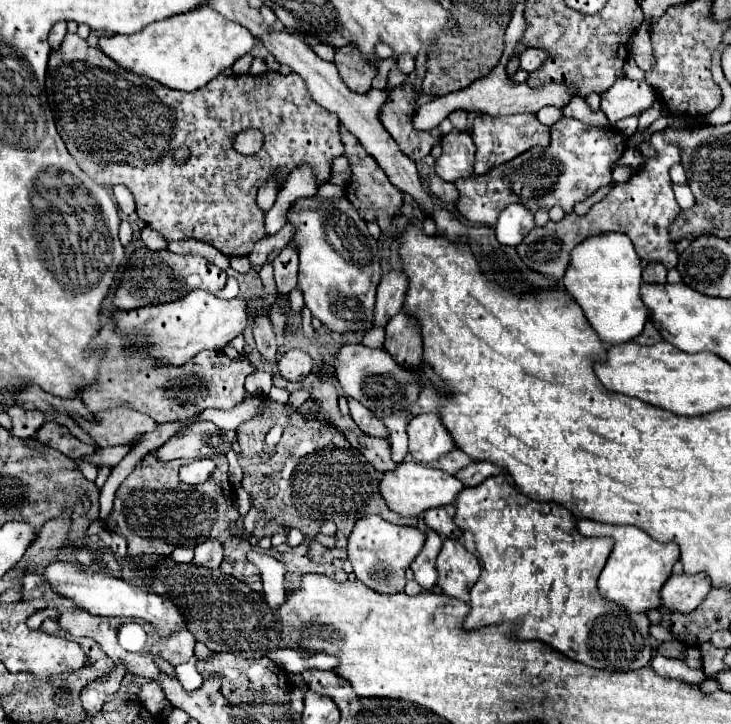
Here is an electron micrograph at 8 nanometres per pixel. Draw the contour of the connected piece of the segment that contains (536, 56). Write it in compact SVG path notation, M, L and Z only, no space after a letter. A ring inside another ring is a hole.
M525 49L525 51L519 55L521 69L525 69L527 73L533 73L545 59L547 59L547 53L541 51L541 49Z

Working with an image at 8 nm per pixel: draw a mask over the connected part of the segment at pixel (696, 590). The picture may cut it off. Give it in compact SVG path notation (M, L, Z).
M705 573L671 575L661 589L661 601L671 611L687 613L703 603L711 587L711 579Z

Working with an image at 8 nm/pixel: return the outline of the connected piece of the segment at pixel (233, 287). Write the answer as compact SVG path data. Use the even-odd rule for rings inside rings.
M229 277L227 285L217 293L217 297L221 297L221 299L235 299L235 295L239 295L239 283L233 277Z

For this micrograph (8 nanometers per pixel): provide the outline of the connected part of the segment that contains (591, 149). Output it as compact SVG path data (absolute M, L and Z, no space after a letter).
M561 117L551 127L549 147L533 147L485 175L455 181L459 189L455 207L465 219L483 225L495 225L499 213L511 203L523 203L531 211L559 205L565 213L571 213L575 203L585 201L597 189L611 183L611 165L623 155L625 145L627 139L617 131L589 127L577 119Z

